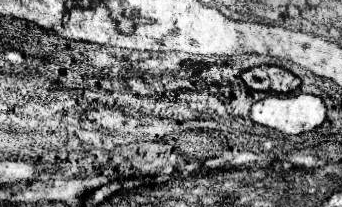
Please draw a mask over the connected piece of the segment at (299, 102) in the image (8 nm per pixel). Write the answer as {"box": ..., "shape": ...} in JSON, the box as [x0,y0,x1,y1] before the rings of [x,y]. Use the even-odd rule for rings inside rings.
{"box":[250,95,326,135],"shape":[[[268,95],[252,105],[250,119],[284,135],[302,135],[326,121],[326,107],[316,95]]]}

